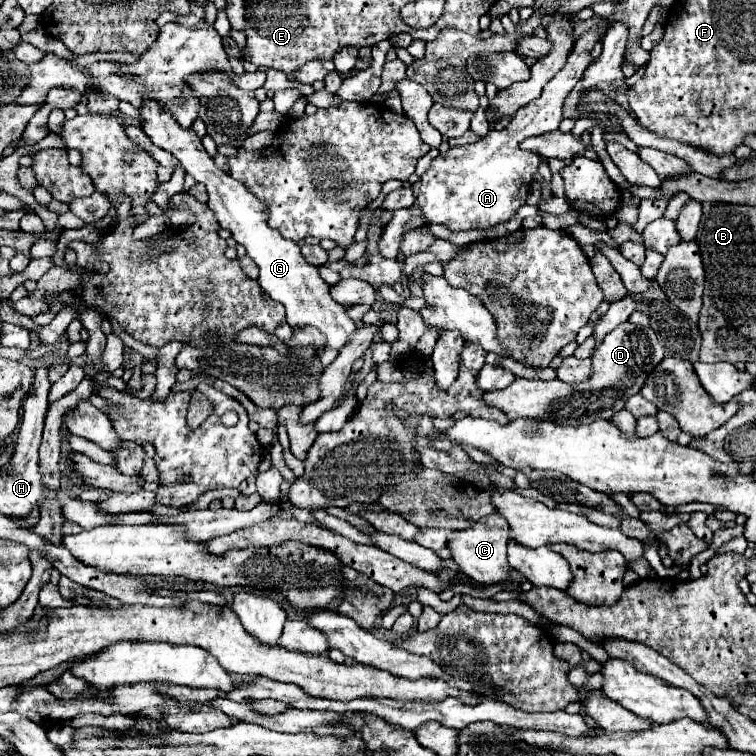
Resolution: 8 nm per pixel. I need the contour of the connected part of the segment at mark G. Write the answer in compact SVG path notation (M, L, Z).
M145 100L145 104L139 108L143 116L143 132L151 138L151 142L167 152L171 152L181 166L197 180L207 186L209 202L207 206L215 212L217 222L221 228L227 228L233 234L233 240L241 246L245 246L247 256L259 266L259 286L277 302L281 302L287 310L287 322L293 328L301 326L313 326L321 334L325 334L325 346L323 350L341 350L349 336L355 332L355 322L349 318L345 306L337 304L329 296L329 284L319 278L319 272L315 266L307 264L301 256L299 246L293 240L285 240L279 230L273 230L267 226L265 216L265 204L251 194L245 184L225 174L221 168L215 166L213 158L205 152L201 140L197 134L189 128L183 130L169 112L163 112L157 102Z

